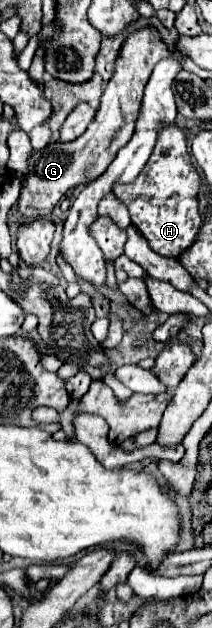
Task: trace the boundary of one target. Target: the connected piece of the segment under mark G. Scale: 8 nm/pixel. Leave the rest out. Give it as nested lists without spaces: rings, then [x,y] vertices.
[[[141,28],[129,34],[117,58],[113,78],[101,96],[101,106],[89,128],[73,142],[49,144],[41,152],[33,152],[33,156],[29,158],[29,174],[19,196],[19,212],[23,218],[41,218],[45,214],[51,214],[53,206],[69,188],[85,184],[89,178],[97,178],[97,174],[103,174],[119,148],[123,148],[131,140],[135,122],[139,118],[143,86],[147,84],[155,62],[159,62],[163,54],[167,54],[167,46],[161,42],[155,28]]]

